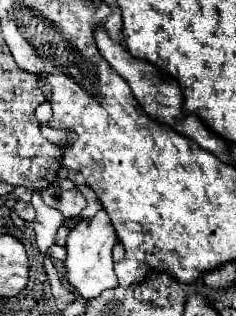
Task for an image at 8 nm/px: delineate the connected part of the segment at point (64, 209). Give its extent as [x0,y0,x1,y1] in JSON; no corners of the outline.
[42,187,86,219]

